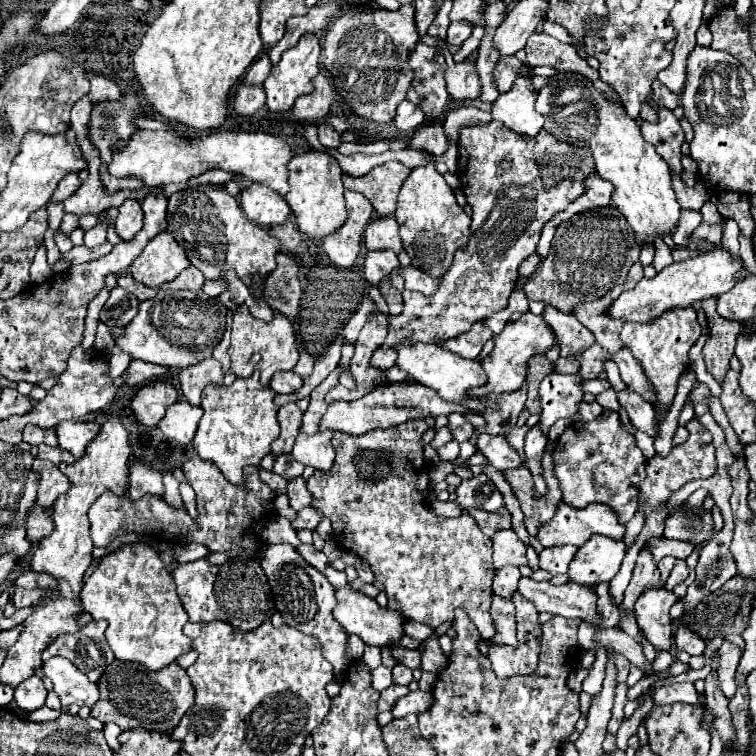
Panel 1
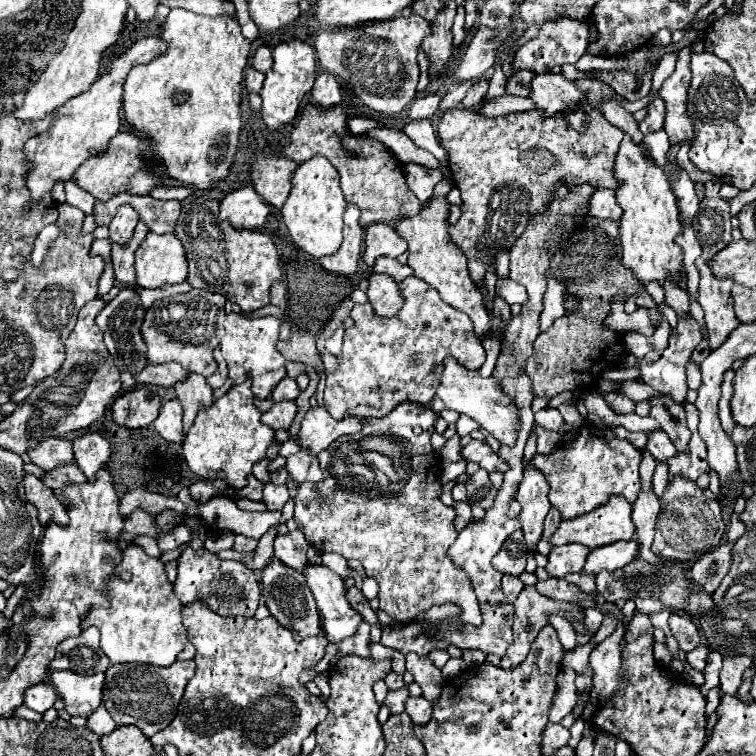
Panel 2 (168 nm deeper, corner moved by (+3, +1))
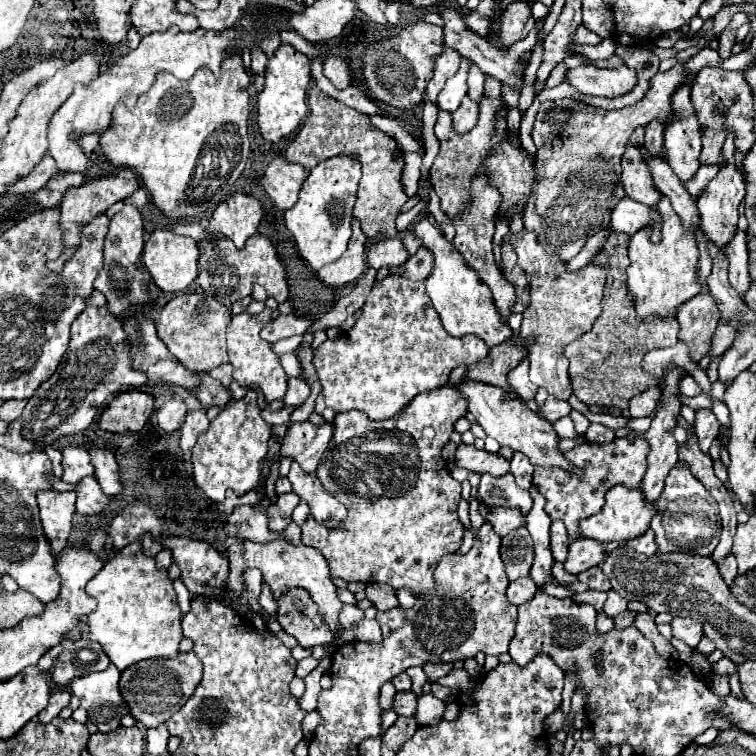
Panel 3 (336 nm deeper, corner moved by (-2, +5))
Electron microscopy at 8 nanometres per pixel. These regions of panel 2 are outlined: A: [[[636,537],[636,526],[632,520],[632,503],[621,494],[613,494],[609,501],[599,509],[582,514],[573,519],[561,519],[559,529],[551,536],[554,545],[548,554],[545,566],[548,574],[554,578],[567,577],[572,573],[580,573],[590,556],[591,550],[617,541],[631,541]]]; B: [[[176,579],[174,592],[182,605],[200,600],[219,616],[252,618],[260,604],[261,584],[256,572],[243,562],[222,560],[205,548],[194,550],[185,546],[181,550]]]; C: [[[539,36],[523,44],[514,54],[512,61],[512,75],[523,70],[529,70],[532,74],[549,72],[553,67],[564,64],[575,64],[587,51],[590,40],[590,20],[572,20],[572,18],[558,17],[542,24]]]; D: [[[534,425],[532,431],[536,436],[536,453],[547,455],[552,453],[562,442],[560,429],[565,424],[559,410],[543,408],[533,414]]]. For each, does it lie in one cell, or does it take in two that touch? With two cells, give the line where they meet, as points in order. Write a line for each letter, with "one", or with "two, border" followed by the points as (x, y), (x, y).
A: two, border (554, 546), (576, 542), (581, 543), (590, 550)
B: one
C: one
D: two, border (534, 424), (536, 422), (546, 429), (552, 429), (557, 432)

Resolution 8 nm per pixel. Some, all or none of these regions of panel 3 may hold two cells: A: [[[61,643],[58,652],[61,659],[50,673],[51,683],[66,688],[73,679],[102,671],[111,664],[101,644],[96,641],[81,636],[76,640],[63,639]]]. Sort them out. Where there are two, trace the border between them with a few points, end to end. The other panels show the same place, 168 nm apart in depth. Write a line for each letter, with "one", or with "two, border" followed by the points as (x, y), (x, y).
A: one

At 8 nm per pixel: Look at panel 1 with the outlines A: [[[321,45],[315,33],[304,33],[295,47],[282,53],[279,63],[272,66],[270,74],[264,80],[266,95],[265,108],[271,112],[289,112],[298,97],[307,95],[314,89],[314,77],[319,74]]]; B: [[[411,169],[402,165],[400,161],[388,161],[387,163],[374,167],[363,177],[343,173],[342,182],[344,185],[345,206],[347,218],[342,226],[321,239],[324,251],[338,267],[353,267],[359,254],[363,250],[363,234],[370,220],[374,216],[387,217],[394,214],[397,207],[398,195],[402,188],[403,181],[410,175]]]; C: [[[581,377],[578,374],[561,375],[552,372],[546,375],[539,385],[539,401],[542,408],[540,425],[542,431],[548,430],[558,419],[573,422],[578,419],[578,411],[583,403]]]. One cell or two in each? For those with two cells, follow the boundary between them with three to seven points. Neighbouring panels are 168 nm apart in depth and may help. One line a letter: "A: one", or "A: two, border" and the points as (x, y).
A: one
B: two, border (345, 189), (352, 188), (360, 192), (371, 204), (375, 215)
C: one

